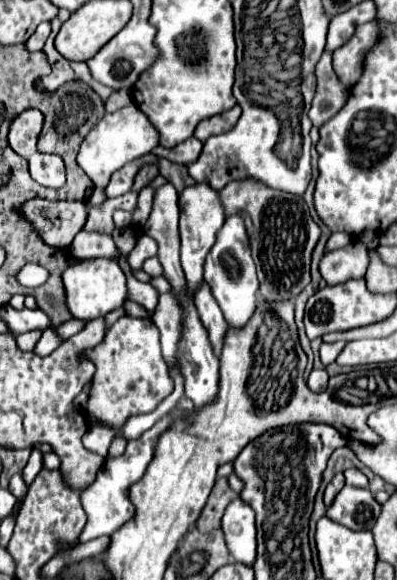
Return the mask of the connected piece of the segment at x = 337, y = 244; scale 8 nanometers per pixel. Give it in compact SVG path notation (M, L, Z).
M333 233L325 245L325 251L335 251L335 249L341 249L349 243L351 243L351 237L347 233Z

